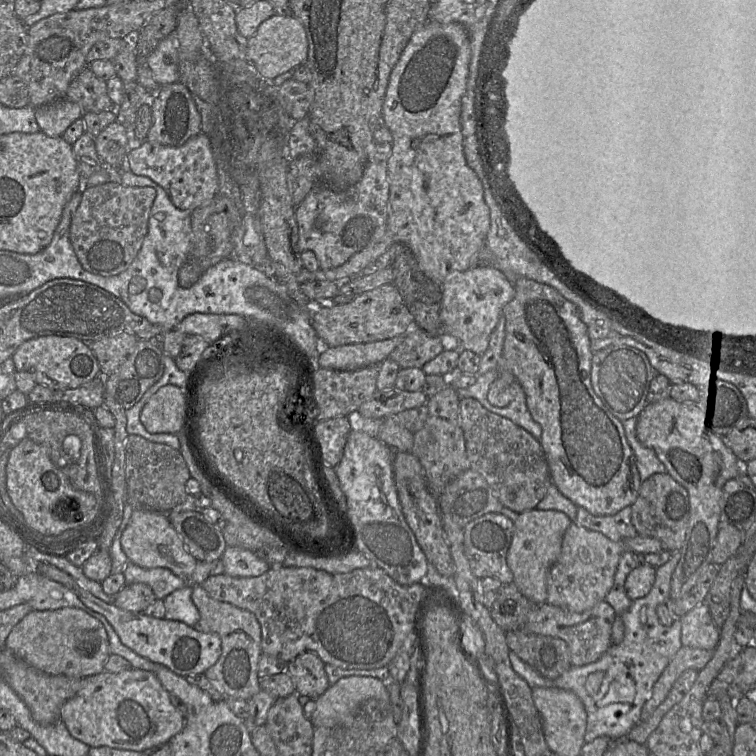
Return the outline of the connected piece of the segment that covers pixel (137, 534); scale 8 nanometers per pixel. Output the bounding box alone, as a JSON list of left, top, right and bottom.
[121,509,197,579]

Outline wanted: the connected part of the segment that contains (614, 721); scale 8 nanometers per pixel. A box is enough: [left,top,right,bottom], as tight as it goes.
[508,551,682,742]

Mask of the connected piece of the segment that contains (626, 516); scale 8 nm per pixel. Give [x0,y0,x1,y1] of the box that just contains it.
[574,505,637,542]

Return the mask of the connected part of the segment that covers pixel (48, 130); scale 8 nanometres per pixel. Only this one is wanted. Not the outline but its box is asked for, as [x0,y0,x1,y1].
[35,98,83,137]

